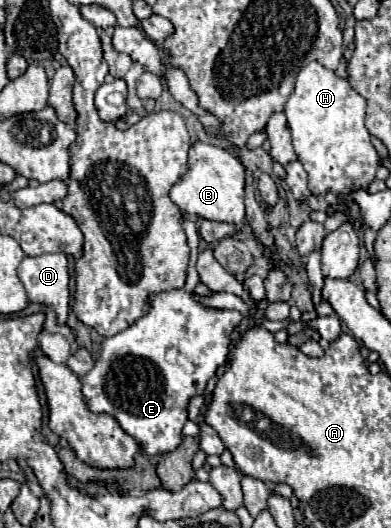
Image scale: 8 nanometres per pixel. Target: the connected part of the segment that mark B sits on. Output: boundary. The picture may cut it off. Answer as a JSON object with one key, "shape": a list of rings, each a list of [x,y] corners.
{"shape":[[[195,143],[189,151],[189,171],[181,177],[179,183],[171,189],[171,199],[183,213],[197,215],[201,219],[217,221],[217,223],[245,223],[245,167],[243,163],[231,155],[229,151]]]}

